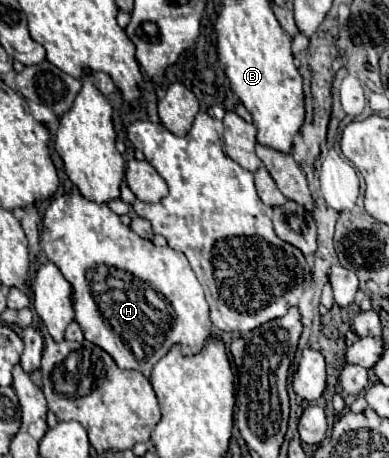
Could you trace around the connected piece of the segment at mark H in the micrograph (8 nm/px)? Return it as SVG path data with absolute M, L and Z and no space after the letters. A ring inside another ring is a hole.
M67 193L53 199L43 217L41 247L47 259L57 265L75 289L75 321L79 323L85 339L105 349L121 369L137 369L149 377L153 365L173 345L181 345L183 355L195 355L209 341L213 325L209 319L209 305L187 257L171 247L155 247L149 239L141 239L123 225L119 215L107 205L97 205L79 193Z

